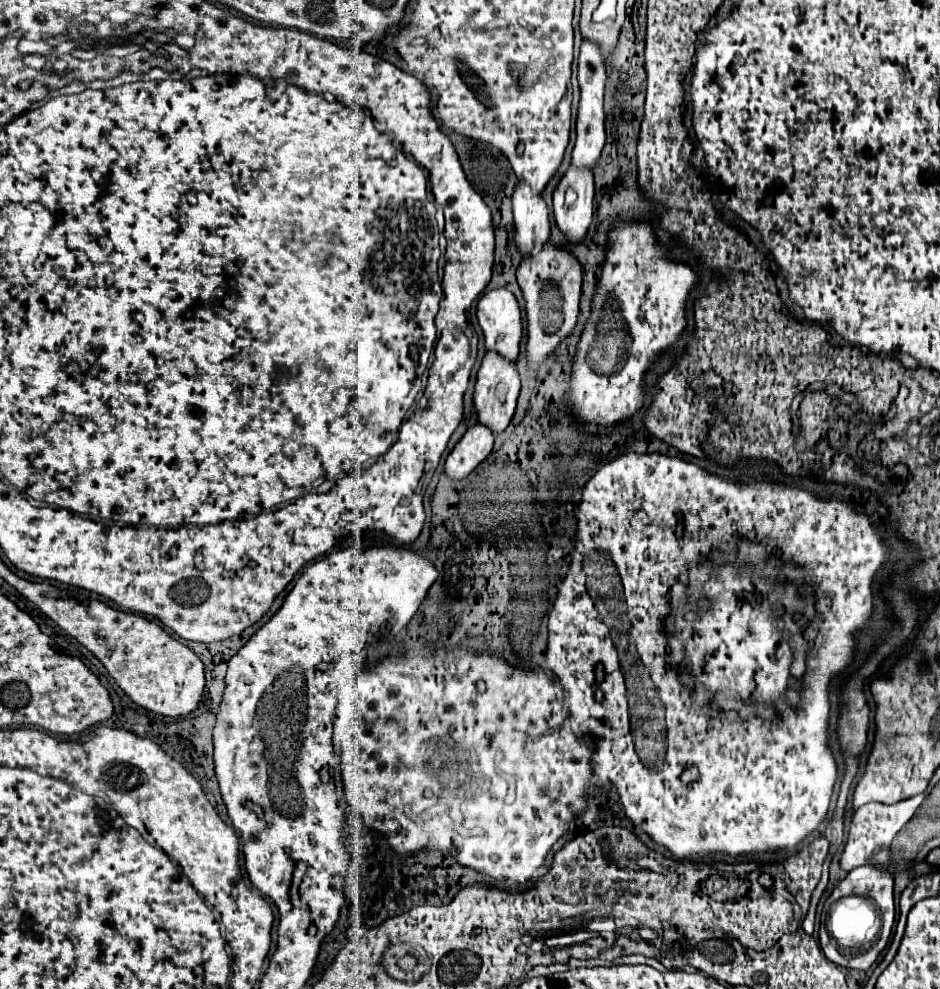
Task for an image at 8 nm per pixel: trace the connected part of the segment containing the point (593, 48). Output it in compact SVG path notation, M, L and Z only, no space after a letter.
M582 42L580 48L580 64L578 64L578 82L580 82L580 104L578 104L578 118L576 118L576 146L572 150L572 164L580 168L594 168L604 142L604 110L602 110L602 98L604 98L604 84L606 84L606 70L604 70L604 60L596 44L592 42Z

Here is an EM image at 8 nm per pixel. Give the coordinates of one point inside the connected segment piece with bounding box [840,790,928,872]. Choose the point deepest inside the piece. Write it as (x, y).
(874, 826)

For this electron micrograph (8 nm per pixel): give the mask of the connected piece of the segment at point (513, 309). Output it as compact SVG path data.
M506 288L490 290L478 300L478 324L484 332L484 348L498 350L508 362L514 362L522 338L520 308Z

